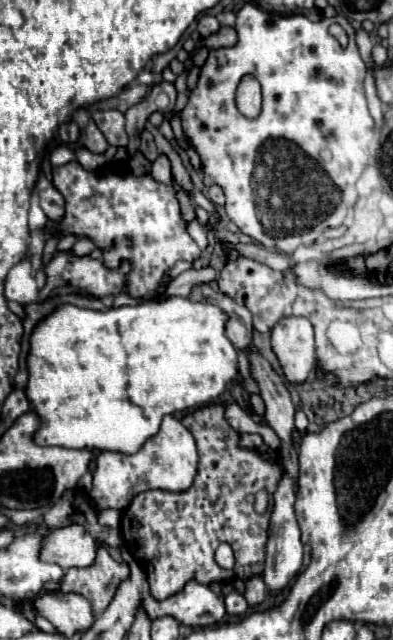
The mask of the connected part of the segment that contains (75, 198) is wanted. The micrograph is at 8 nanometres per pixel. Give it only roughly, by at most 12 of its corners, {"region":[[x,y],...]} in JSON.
{"region":[[53,168],[65,216],[47,234],[129,260],[125,292],[155,300],[197,260],[173,184]]}

